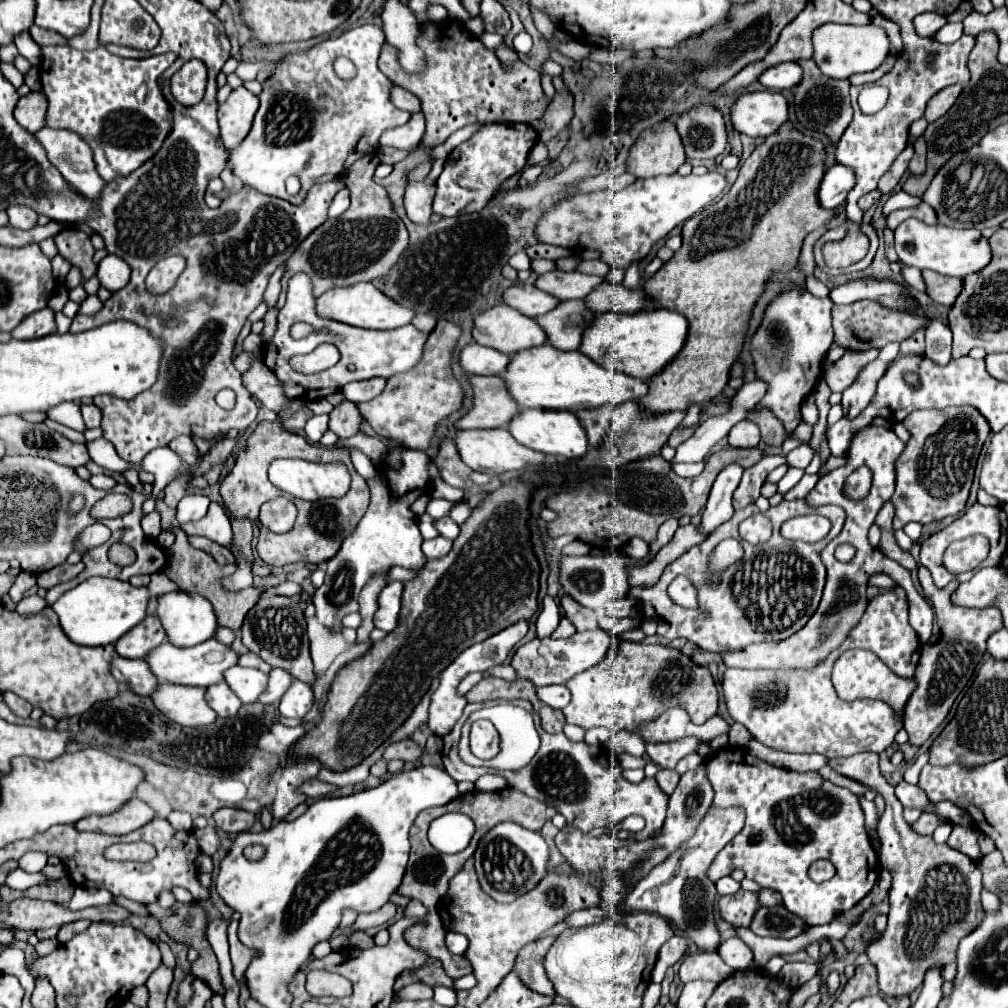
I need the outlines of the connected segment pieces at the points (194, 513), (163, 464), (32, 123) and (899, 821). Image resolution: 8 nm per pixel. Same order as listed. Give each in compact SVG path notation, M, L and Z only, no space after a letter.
M187 495L179 501L179 509L177 509L177 519L179 523L187 523L187 521L197 521L203 519L207 515L209 509L209 497L205 495Z
M157 447L149 451L141 461L141 469L155 475L153 491L157 489L157 493L163 491L163 487L177 477L179 467L181 467L181 461L169 447Z
M31 91L29 95L21 97L15 107L17 123L29 133L37 133L45 127L45 113L47 113L47 99L43 91Z
M857 753L855 757L829 759L827 763L837 773L879 791L885 799L885 813L879 819L877 831L881 839L881 865L891 869L893 885L889 891L889 925L885 937L867 947L867 957L879 973L879 989L885 995L909 995L923 985L925 973L931 967L943 967L955 961L959 941L979 925L981 907L981 873L975 861L947 843L935 843L933 837L917 835L899 809L893 787L879 771L879 755Z

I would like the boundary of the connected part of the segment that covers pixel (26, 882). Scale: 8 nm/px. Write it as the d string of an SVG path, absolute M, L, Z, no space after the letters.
M15 869L13 873L9 873L9 877L7 877L7 885L9 887L13 887L13 889L19 889L19 891L25 891L25 889L29 889L29 887L35 887L35 885L43 885L43 883L47 883L47 881L51 881L47 875L43 875L43 873L25 873L23 869Z

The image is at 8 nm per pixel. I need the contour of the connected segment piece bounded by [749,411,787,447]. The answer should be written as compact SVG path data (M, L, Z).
M751 411L751 413L749 413L749 419L755 421L755 423L759 425L759 429L761 429L761 437L763 437L763 441L765 441L769 447L773 447L773 445L781 445L781 443L783 443L787 431L783 429L781 421L775 419L771 413Z

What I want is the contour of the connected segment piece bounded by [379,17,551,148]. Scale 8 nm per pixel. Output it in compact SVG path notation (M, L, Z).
M447 17L441 23L429 21L419 27L417 45L425 53L425 69L421 73L403 71L397 49L387 43L381 49L379 67L387 73L393 85L401 85L419 97L426 123L420 147L433 148L443 143L451 133L461 129L461 125L487 121L531 123L541 119L551 103L541 89L539 71L527 67L523 61L513 63L511 69L503 69L497 55L457 19Z

